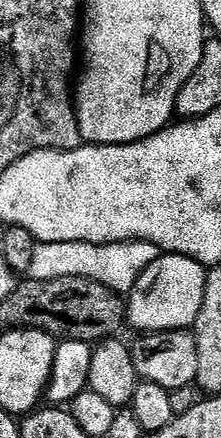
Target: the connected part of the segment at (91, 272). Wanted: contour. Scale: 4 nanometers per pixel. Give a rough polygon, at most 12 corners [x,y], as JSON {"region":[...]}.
{"region":[[43,242],[35,281],[81,277],[128,295],[162,250],[150,242]]}

